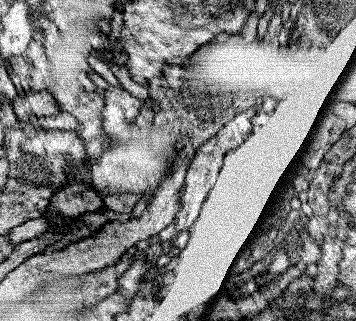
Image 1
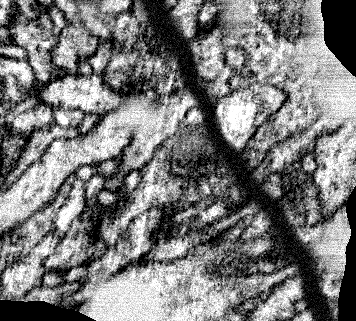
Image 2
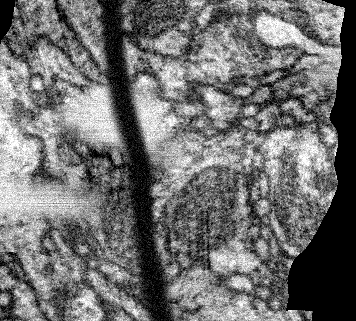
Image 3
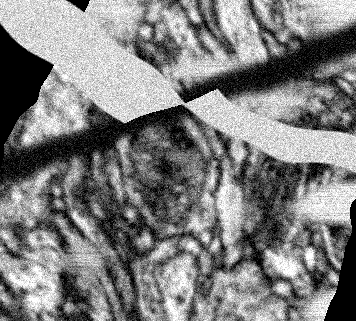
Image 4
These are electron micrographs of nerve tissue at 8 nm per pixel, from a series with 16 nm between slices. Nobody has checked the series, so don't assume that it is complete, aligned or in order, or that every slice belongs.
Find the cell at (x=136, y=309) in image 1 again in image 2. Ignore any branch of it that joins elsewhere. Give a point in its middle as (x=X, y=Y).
(x=76, y=248)

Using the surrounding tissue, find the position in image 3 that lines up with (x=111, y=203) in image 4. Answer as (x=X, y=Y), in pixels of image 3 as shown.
(x=93, y=240)

